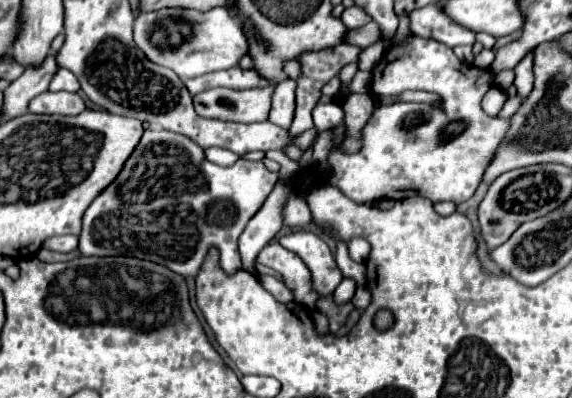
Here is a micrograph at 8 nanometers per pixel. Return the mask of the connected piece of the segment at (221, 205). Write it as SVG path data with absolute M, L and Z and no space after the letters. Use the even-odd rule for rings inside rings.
M145 130L117 180L85 210L79 250L85 256L135 256L151 260L187 278L197 276L207 250L217 248L223 272L235 274L241 270L237 240L277 180L279 174L269 172L263 162L239 158L233 166L223 168L209 162L203 148L183 134ZM133 200L151 202L147 202L149 208L133 212Z

